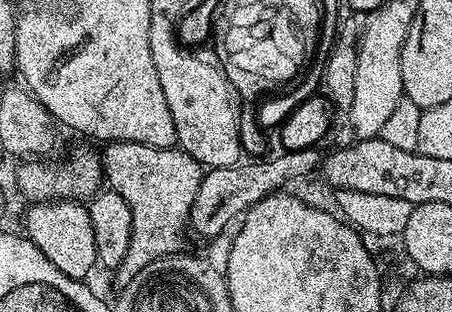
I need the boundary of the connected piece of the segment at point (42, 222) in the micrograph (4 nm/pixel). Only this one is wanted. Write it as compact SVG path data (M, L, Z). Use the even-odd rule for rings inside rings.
M53 200L38 202L27 208L29 210L24 218L23 229L26 237L42 252L42 256L46 256L46 260L50 260L58 272L66 272L66 276L71 278L87 279L87 274L98 266L94 248L94 224L90 224L87 205L76 200Z

